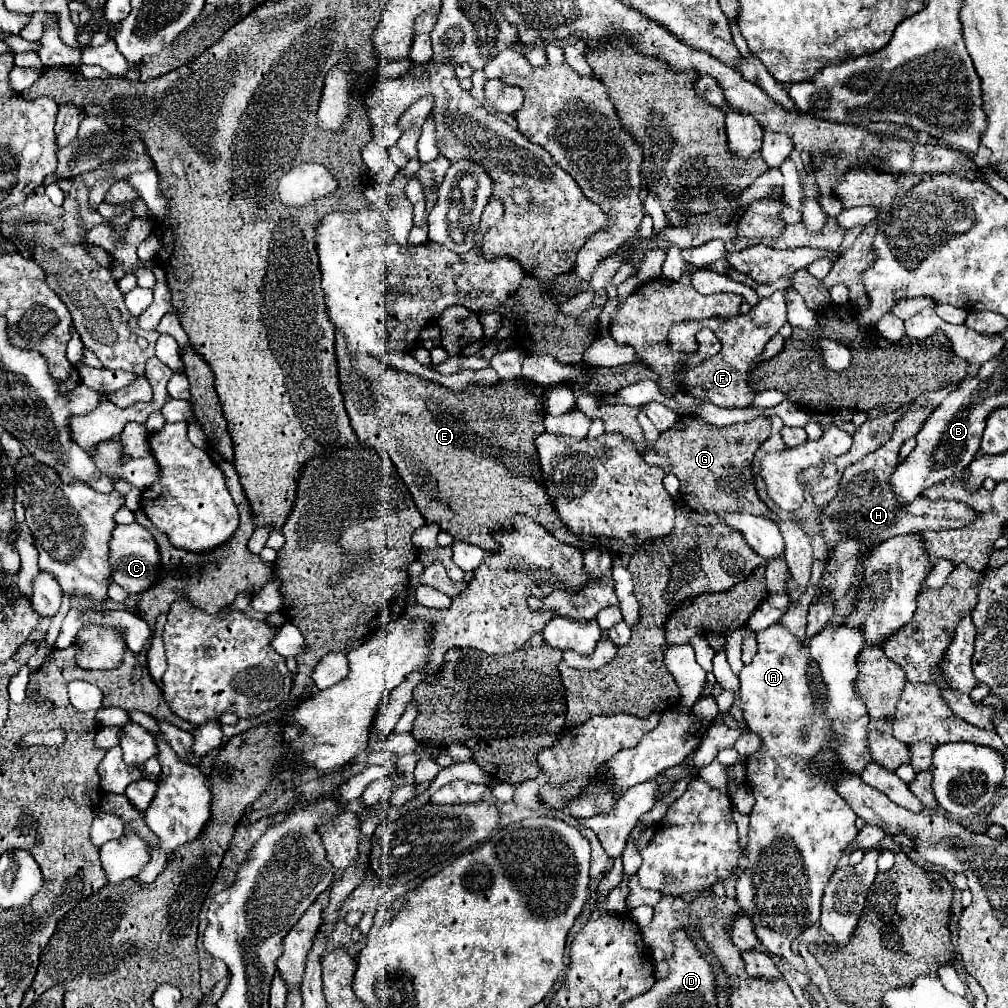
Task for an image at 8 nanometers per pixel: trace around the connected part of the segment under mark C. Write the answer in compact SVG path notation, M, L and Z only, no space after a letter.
M128 524L128 526L116 526L112 540L110 540L110 564L114 568L114 582L126 588L130 594L140 594L152 588L158 582L158 570L160 570L160 550L152 534L140 526L140 524Z

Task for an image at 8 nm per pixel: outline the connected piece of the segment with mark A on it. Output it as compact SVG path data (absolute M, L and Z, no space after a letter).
M774 622L770 624L766 630L760 630L756 632L756 642L758 642L758 652L756 656L752 658L752 662L748 666L744 666L740 672L738 672L738 678L740 678L740 710L742 710L742 716L744 716L744 722L746 726L760 736L762 744L760 748L750 754L746 758L746 784L750 786L750 790L754 792L754 798L756 798L756 804L754 804L754 810L750 812L750 832L748 832L748 862L750 866L746 868L746 872L738 878L738 904L740 908L746 912L746 916L754 922L754 930L758 932L758 940L762 940L762 946L768 954L772 956L780 956L780 958L786 958L792 954L792 942L798 934L802 934L808 926L812 926L814 922L818 922L818 912L820 912L820 900L822 900L822 888L826 886L826 880L830 880L832 872L836 870L836 864L842 856L842 852L854 842L858 830L856 830L856 814L854 810L846 804L846 800L834 790L834 782L826 776L822 776L818 772L818 768L814 768L814 756L820 752L820 750L834 750L836 756L838 756L838 762L836 762L836 772L842 774L842 772L848 772L848 774L856 774L860 776L864 766L872 760L870 756L870 750L868 750L868 742L866 742L866 736L868 736L868 710L866 710L866 704L862 704L862 700L858 698L858 694L854 692L854 680L858 678L858 654L860 650L864 648L862 644L862 628L842 628L842 626L836 626L836 628L824 628L820 634L812 636L806 644L800 644L800 640L790 634L786 630L784 624L780 622Z

